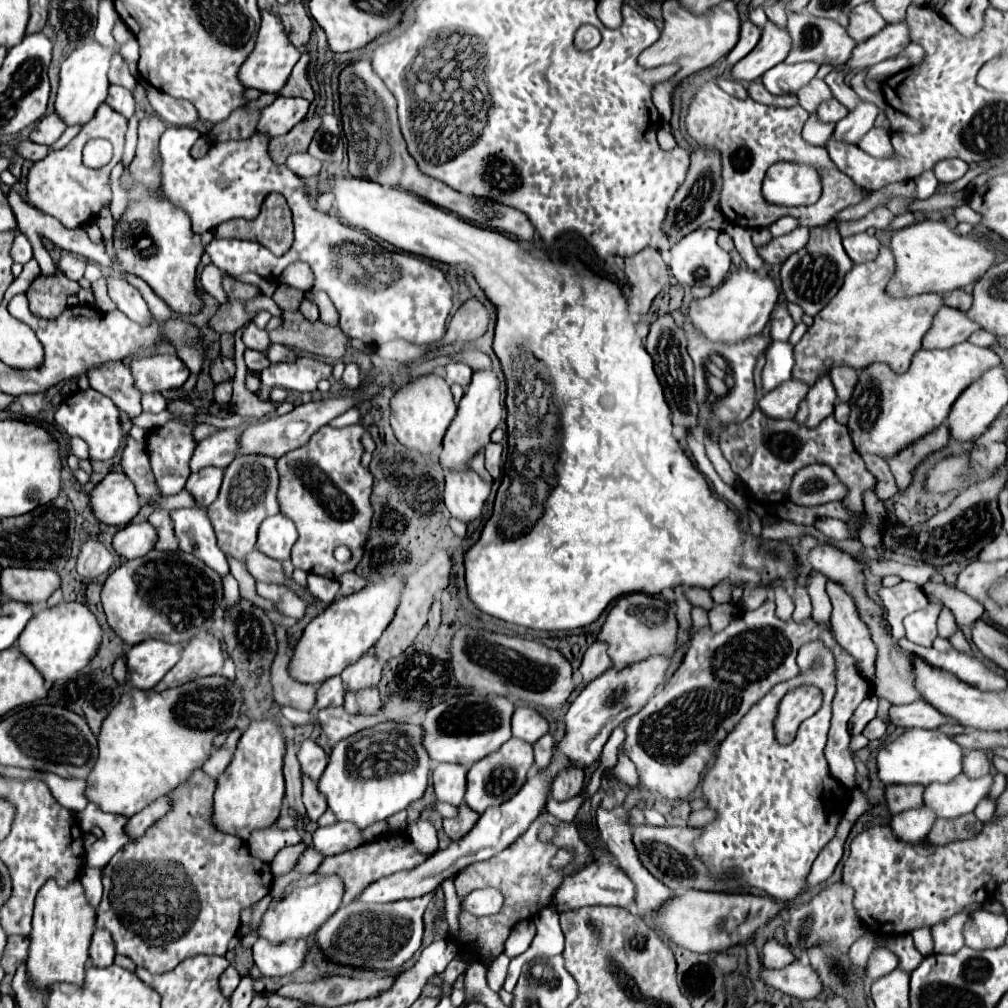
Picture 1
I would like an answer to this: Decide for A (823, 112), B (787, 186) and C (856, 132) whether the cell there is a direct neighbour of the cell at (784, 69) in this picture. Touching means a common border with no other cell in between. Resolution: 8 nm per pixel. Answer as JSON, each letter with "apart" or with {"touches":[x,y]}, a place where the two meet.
{"A":"apart","B":"apart","C":"apart"}

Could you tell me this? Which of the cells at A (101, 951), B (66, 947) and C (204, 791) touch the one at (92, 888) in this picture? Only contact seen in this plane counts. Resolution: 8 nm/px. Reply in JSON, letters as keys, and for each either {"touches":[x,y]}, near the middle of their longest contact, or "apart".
{"A":"apart","B":{"touches":[85,896]},"C":{"touches":[102,888]}}

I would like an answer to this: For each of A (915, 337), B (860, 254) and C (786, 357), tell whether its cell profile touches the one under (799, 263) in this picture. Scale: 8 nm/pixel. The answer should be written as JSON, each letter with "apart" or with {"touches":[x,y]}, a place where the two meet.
{"A":{"touches":[835,294]},"B":{"touches":[847,253]},"C":"apart"}

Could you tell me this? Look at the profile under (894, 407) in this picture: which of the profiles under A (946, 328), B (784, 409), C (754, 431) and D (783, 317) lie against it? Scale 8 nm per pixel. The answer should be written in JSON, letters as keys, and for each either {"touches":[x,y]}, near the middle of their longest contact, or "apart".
{"A":{"touches":[944,348]},"B":"apart","C":{"touches":[851,441]},"D":"apart"}

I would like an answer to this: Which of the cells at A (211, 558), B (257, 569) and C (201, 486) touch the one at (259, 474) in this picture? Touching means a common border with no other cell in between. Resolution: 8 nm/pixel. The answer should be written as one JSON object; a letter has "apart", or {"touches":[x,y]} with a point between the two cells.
{"A":{"touches":[214,534]},"B":{"touches":[247,556]},"C":{"touches":[218,491]}}

